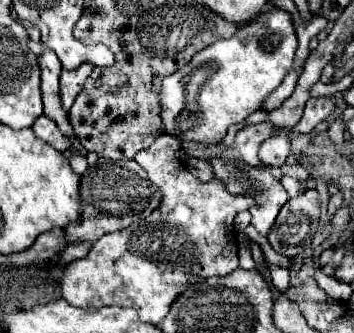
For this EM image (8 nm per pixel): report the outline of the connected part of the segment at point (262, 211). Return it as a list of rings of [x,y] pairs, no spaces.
[[[181,141],[181,149],[191,147],[189,153],[191,153],[193,157],[205,159],[205,161],[211,163],[211,167],[213,167],[213,179],[223,181],[223,185],[229,187],[231,193],[245,193],[245,195],[251,195],[251,193],[253,193],[253,195],[255,195],[255,205],[249,207],[249,211],[251,211],[251,215],[253,215],[251,225],[253,225],[261,235],[267,235],[267,231],[269,231],[271,225],[275,223],[277,213],[281,211],[281,207],[283,207],[283,205],[287,203],[287,199],[289,199],[285,187],[279,183],[279,179],[275,179],[275,177],[271,175],[271,171],[261,169],[261,167],[251,167],[251,165],[239,161],[239,159],[233,159],[233,157],[227,155],[227,151],[221,151],[221,153],[217,153],[217,155],[207,155],[207,153],[203,153],[205,147],[215,147],[215,145],[219,145],[219,143],[203,145],[203,143],[195,143],[195,141]]]

